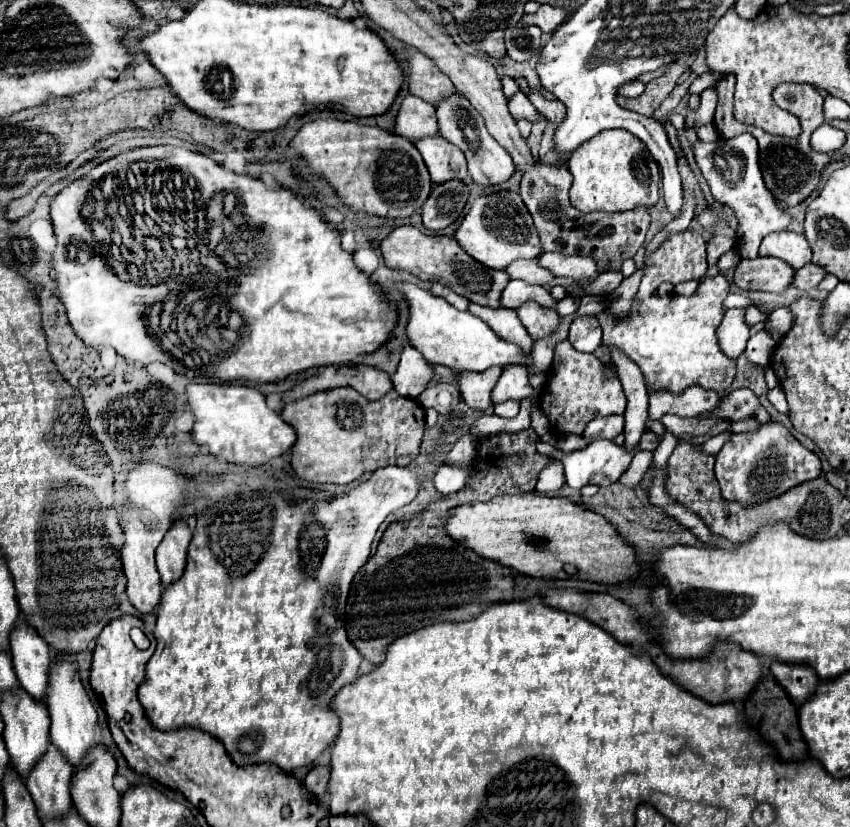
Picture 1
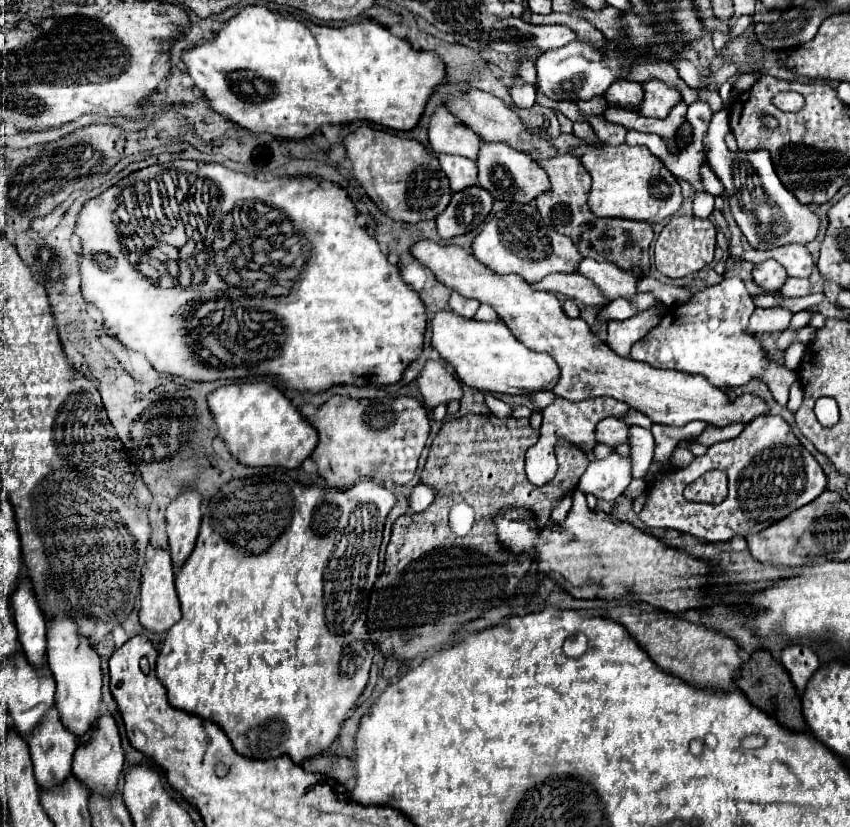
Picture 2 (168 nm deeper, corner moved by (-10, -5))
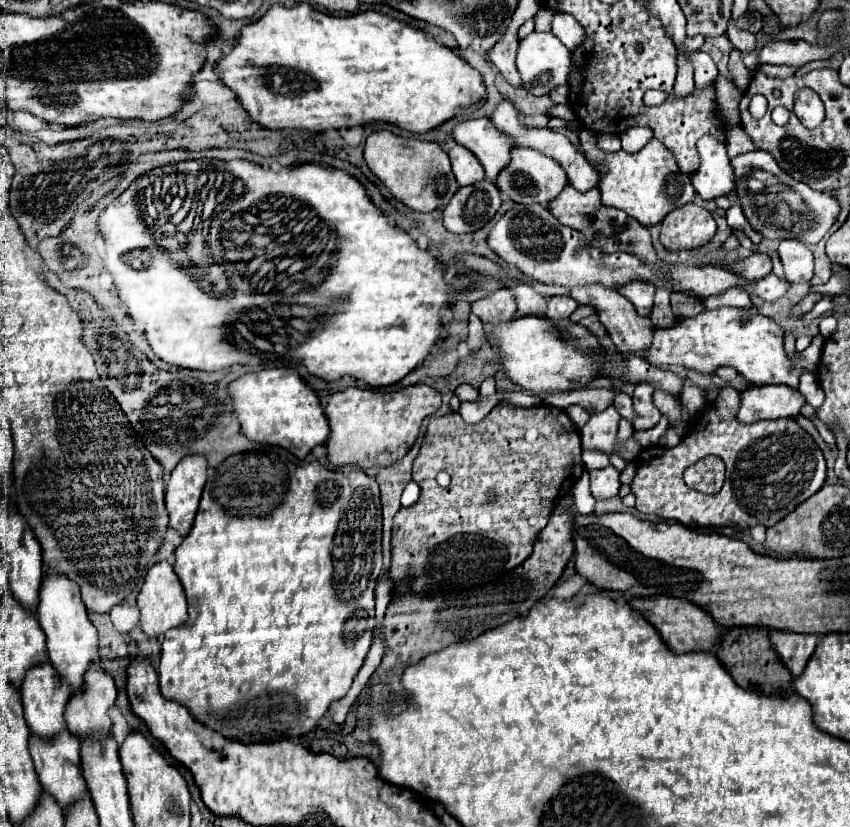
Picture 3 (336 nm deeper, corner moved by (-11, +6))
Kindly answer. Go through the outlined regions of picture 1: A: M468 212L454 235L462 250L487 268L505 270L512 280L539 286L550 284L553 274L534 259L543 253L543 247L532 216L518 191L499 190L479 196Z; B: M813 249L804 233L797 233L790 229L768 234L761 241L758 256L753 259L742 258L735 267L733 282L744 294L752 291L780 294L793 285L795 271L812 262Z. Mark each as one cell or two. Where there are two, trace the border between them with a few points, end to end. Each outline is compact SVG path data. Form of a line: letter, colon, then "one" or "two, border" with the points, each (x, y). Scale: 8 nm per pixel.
A: two, border (533, 259), (517, 258), (505, 270)
B: two, border (758, 256), (778, 257), (795, 270)

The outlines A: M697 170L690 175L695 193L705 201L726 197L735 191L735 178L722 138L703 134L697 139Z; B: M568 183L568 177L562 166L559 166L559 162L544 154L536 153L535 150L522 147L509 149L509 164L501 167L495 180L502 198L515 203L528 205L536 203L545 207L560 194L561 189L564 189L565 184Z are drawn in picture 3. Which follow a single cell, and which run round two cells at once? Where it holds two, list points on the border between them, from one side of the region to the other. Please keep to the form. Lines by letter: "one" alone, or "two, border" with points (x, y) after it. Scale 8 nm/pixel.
A: one
B: one

